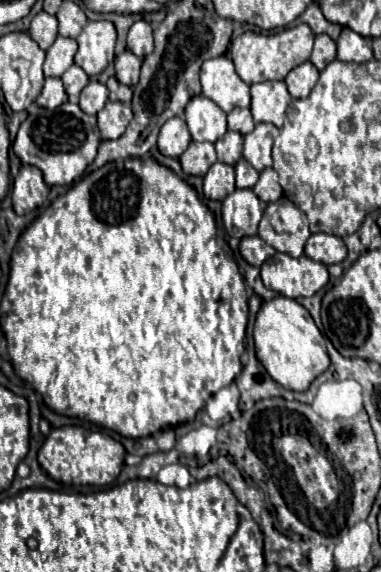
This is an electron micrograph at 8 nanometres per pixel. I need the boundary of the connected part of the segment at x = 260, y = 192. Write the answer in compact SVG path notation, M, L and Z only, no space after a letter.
M266 168L260 172L260 180L256 182L256 186L252 188L256 192L256 196L260 196L262 202L270 204L282 198L282 188L278 184L278 174L274 168Z

